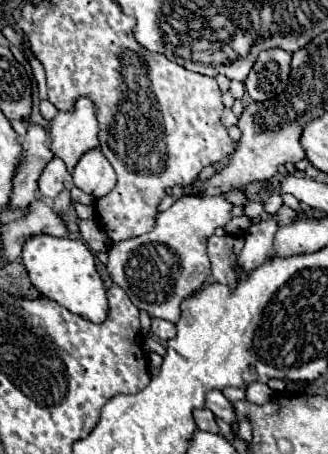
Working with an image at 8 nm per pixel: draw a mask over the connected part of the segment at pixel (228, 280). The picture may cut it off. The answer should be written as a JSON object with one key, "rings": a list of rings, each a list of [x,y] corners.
{"rings":[[[211,235],[207,241],[207,255],[211,261],[211,273],[207,277],[207,281],[201,285],[201,289],[197,289],[195,293],[203,291],[205,287],[213,285],[213,283],[221,283],[227,285],[229,289],[235,289],[237,283],[247,275],[239,265],[239,253],[243,249],[245,237],[243,235]]]}

